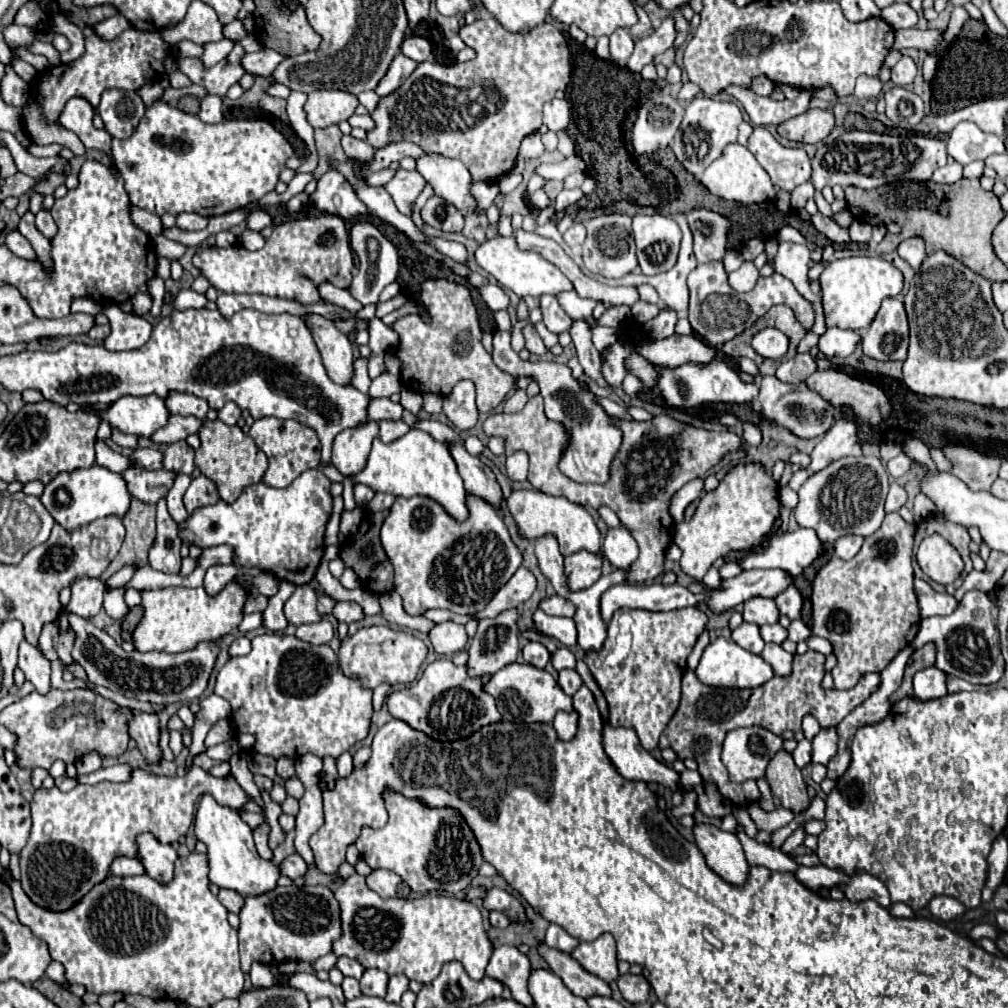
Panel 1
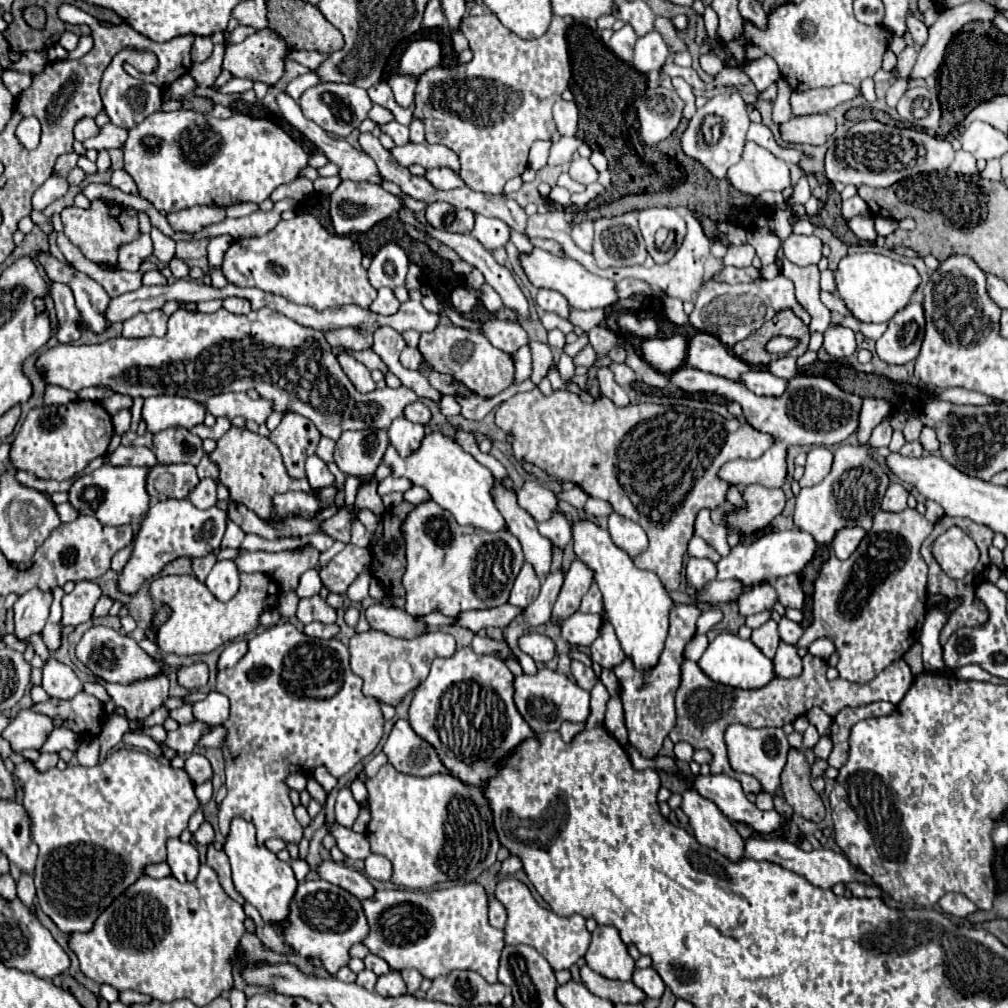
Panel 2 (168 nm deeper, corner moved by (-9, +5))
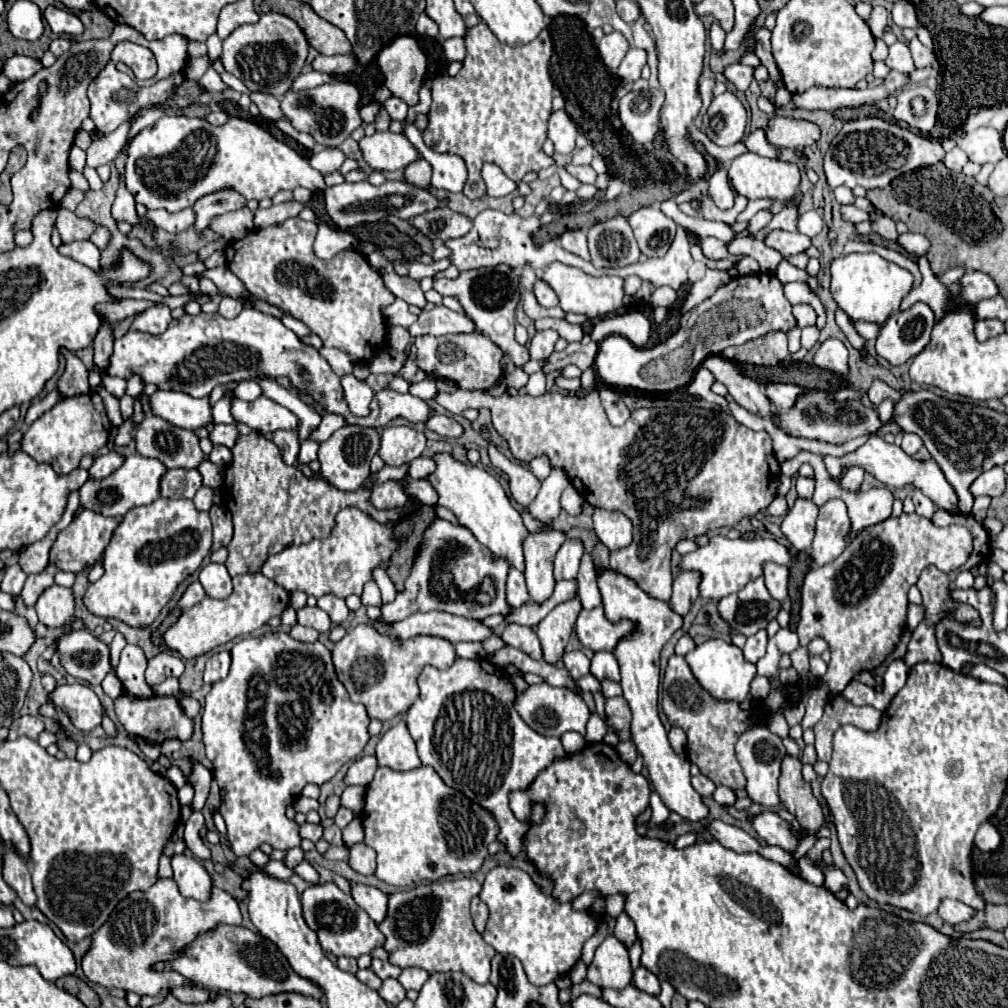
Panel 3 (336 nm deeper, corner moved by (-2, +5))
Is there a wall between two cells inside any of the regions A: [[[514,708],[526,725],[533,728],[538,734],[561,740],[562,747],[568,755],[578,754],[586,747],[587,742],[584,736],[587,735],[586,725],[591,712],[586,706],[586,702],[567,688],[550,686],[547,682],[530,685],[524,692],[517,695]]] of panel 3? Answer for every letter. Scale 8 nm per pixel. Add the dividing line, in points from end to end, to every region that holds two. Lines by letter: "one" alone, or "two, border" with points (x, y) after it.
A: two, border (583, 737), (576, 731), (566, 731), (558, 738)

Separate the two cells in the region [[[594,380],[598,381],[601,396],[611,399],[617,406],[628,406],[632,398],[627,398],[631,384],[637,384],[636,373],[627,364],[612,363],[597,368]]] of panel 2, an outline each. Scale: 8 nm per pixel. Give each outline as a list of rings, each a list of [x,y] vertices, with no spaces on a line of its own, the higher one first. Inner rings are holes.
[[[612,363],[610,369],[615,377],[615,381],[622,386],[623,389],[630,390],[631,384],[637,384],[636,373],[631,370],[627,364]]]
[[[600,366],[597,368],[594,380],[598,381],[601,390],[601,396],[611,399],[617,406],[628,406],[632,398],[627,398],[628,390],[623,389],[615,381],[614,374],[610,366]]]

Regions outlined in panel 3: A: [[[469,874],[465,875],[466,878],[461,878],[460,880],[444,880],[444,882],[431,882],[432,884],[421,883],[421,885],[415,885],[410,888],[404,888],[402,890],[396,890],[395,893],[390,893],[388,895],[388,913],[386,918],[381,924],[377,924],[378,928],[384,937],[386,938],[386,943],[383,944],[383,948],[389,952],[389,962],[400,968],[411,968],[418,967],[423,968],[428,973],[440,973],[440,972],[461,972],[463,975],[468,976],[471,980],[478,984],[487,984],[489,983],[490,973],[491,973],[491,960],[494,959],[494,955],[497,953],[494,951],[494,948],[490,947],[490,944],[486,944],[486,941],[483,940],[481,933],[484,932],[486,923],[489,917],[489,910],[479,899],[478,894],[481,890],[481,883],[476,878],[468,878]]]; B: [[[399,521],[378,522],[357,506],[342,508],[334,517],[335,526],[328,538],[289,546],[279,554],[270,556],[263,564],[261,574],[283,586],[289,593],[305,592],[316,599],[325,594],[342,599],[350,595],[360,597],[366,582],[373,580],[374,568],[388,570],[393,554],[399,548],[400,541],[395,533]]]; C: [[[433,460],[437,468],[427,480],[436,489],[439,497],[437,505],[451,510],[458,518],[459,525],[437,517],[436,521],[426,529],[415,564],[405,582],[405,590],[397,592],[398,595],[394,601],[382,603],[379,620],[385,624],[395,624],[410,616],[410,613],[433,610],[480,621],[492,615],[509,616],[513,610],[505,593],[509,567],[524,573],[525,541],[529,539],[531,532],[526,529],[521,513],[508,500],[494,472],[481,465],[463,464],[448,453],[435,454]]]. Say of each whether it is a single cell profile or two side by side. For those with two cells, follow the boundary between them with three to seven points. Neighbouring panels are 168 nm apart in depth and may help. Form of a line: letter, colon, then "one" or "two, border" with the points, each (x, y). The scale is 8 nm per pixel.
A: two, border (477, 897), (475, 896), (470, 901), (469, 914), (475, 929), (480, 933)
B: one
C: two, border (459, 525), (463, 525), (495, 558), (501, 558), (509, 566)

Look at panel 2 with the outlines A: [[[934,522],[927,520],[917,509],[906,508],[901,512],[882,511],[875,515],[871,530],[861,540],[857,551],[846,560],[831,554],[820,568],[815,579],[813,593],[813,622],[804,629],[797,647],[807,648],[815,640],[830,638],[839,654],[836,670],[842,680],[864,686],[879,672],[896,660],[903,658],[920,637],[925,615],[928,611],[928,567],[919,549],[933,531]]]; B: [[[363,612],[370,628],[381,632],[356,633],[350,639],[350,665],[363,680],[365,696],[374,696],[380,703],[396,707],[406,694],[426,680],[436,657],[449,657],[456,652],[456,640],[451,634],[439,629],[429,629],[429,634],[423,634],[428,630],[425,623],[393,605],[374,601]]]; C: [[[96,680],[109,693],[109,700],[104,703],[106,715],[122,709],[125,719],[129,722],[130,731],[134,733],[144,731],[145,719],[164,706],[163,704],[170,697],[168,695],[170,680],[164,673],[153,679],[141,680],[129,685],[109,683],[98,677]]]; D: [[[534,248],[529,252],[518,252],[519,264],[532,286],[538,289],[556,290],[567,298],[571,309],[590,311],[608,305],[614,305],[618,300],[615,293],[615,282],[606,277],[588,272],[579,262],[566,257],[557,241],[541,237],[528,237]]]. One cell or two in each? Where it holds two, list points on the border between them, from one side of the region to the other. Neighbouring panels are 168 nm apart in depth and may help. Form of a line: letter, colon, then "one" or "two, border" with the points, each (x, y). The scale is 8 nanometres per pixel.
A: one
B: two, border (381, 632), (385, 631), (392, 635), (408, 638), (420, 633), (422, 634)
C: one
D: two, border (534, 247), (537, 246), (565, 257)

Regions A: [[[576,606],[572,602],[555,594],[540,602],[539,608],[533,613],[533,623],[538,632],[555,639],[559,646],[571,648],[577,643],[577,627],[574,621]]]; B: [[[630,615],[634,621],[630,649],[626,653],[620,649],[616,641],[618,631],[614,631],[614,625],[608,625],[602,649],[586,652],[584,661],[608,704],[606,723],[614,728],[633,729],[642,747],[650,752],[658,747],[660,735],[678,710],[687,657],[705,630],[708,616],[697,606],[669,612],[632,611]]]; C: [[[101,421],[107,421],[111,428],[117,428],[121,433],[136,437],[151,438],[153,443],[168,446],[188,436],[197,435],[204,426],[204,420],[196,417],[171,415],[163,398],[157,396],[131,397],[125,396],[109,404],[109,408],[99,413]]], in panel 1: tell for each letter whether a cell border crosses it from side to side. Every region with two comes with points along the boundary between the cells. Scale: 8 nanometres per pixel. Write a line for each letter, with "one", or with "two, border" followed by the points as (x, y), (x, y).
A: two, border (538, 608), (541, 608), (547, 614), (572, 618)
B: one
C: two, border (171, 415), (167, 422), (151, 435), (151, 438)

